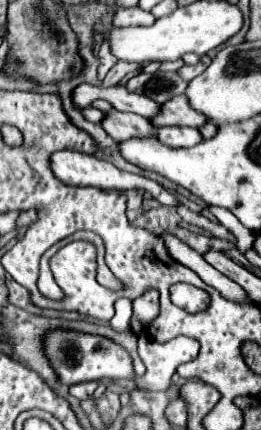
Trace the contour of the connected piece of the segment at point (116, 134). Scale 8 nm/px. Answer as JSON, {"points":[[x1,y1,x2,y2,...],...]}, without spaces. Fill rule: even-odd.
{"points":[[108,110,100,126,114,138,114,140,124,140,124,138,134,138,134,136,144,136,144,134,154,134,156,128,148,122,144,116,120,112,120,110]]}

